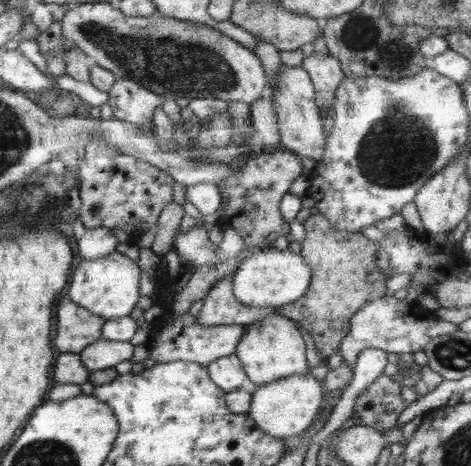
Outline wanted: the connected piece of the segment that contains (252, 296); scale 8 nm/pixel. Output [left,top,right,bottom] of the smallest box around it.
[233,249,311,308]

